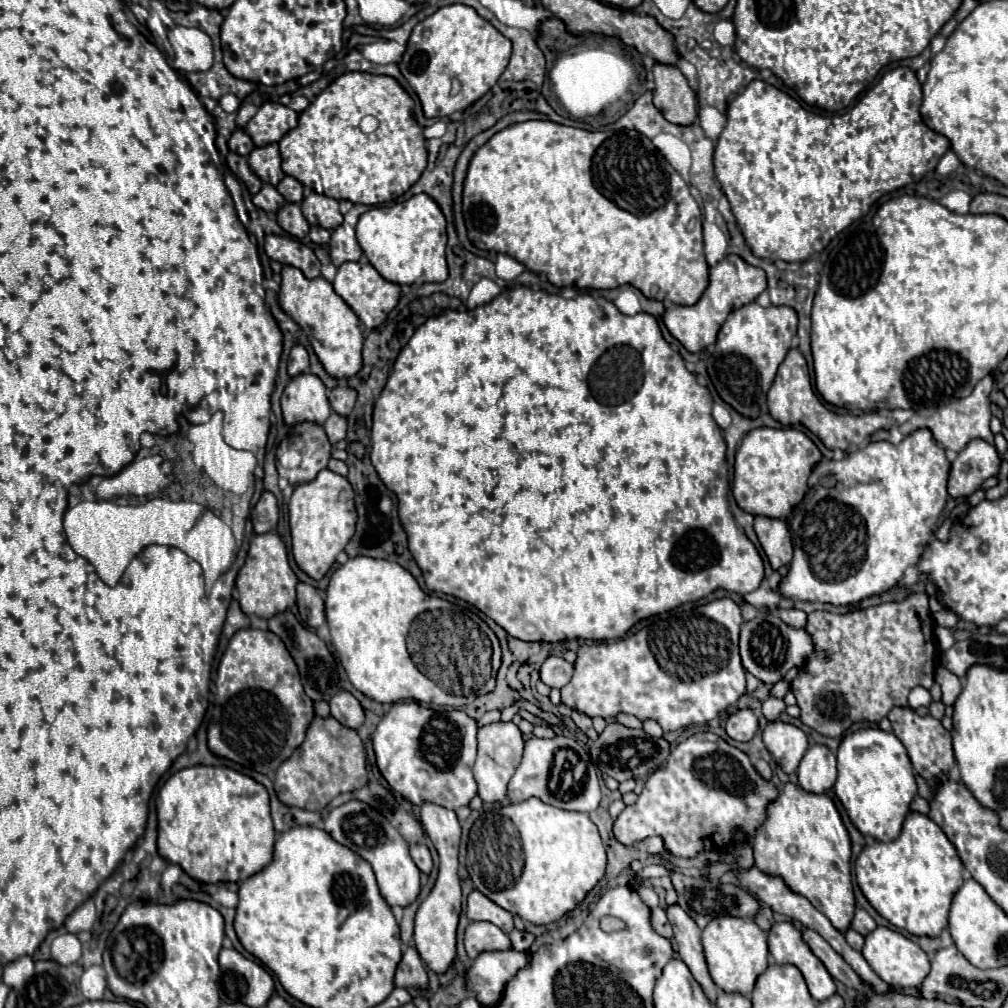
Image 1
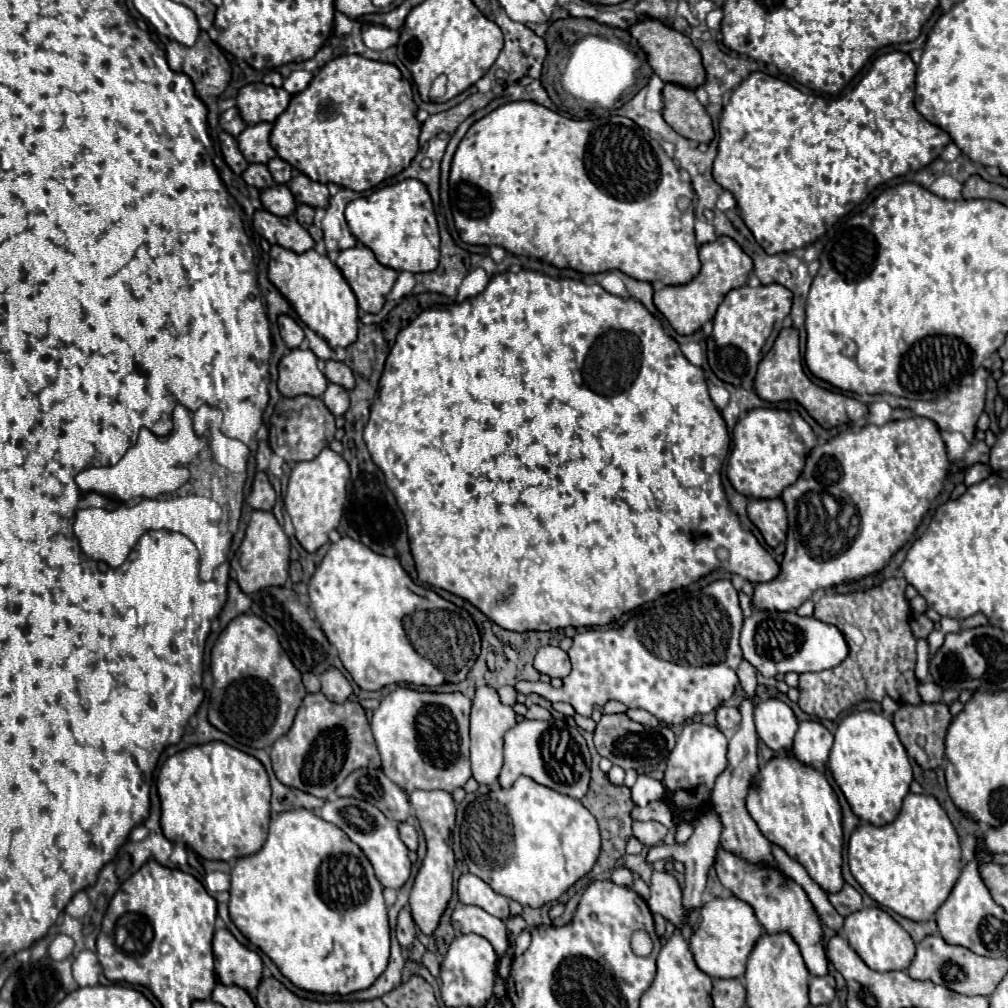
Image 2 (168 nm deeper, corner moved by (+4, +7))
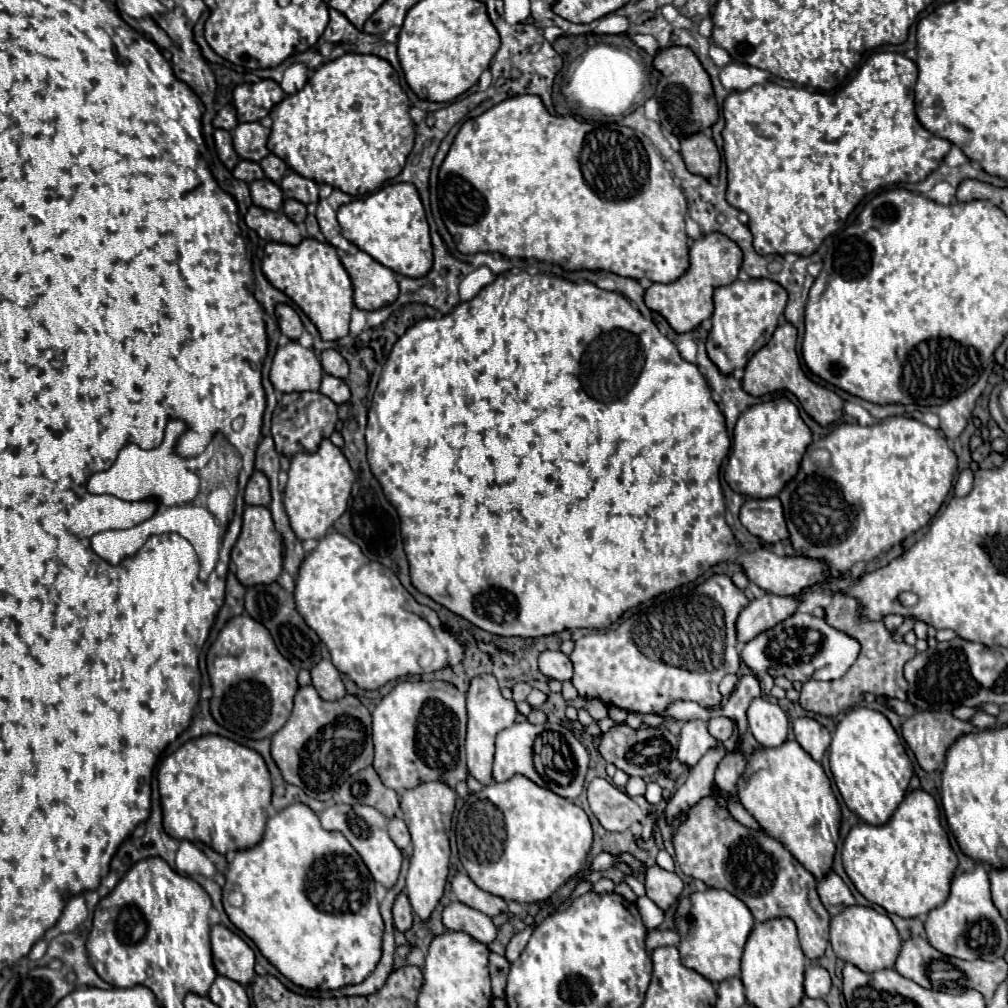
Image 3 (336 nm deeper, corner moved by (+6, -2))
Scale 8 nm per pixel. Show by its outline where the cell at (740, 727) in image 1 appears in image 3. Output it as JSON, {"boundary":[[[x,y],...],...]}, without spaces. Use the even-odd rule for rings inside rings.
{"boundary":[[[712,717],[708,721],[708,729],[710,729],[710,735],[716,737],[722,743],[722,741],[726,741],[732,735],[734,721],[730,721],[728,717]]]}

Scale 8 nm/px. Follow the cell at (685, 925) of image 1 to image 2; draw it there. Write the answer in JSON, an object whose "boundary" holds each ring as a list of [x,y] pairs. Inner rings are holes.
{"boundary":[[[652,872],[648,906],[652,912],[658,912],[670,920],[674,926],[686,922],[686,914],[682,910],[682,890],[678,880],[668,872]]]}

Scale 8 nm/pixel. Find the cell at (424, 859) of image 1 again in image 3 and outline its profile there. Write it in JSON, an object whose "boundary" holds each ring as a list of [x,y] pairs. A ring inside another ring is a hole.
{"boundary":[[[400,817],[390,819],[390,823],[388,823],[388,833],[390,833],[392,841],[394,841],[400,849],[410,847],[410,843],[412,843],[412,839],[410,839],[410,831],[408,831],[406,823],[404,823]]]}

